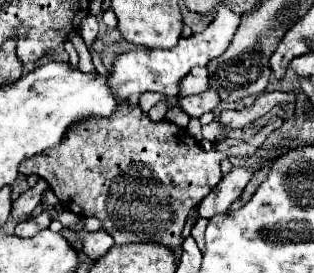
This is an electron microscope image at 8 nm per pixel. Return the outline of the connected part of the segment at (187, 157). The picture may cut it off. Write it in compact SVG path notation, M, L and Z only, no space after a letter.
M117 95L117 111L113 117L89 117L75 123L75 127L69 127L69 135L65 135L61 147L41 151L41 155L35 155L33 159L25 159L21 163L21 173L43 177L63 209L79 217L101 219L103 229L117 245L153 241L177 251L183 243L181 231L189 211L221 181L219 163L225 157L225 151L205 151L185 129L171 121L149 121L147 113L143 113L139 105L131 105Z

